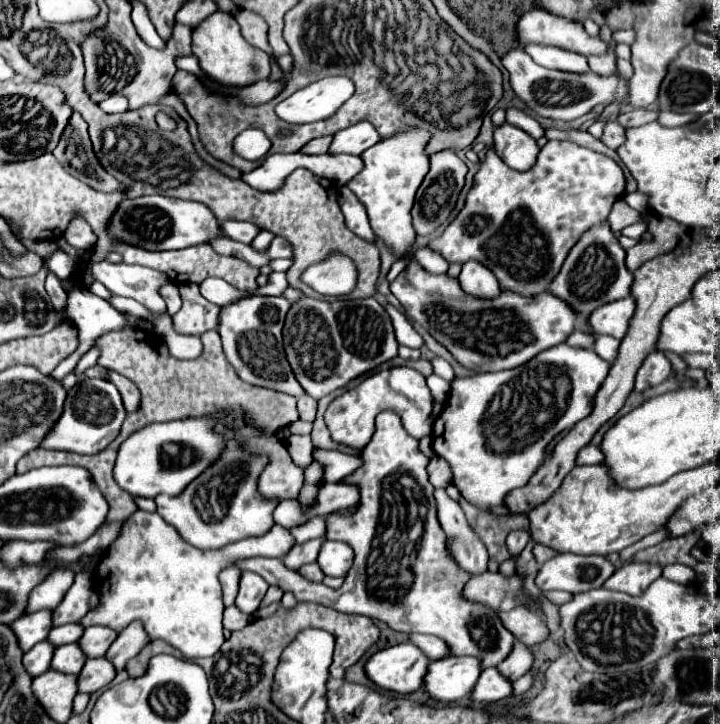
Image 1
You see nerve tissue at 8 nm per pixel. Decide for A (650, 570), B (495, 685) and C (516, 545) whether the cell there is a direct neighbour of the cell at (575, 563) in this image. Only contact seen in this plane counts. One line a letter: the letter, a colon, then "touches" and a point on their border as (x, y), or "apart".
A: touches (608, 577)
B: apart
C: apart

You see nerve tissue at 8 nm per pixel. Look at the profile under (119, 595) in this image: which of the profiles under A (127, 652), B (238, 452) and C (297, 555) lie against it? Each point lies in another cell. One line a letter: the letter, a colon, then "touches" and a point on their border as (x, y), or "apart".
A: touches (143, 627)
B: touches (207, 549)
C: touches (288, 551)

